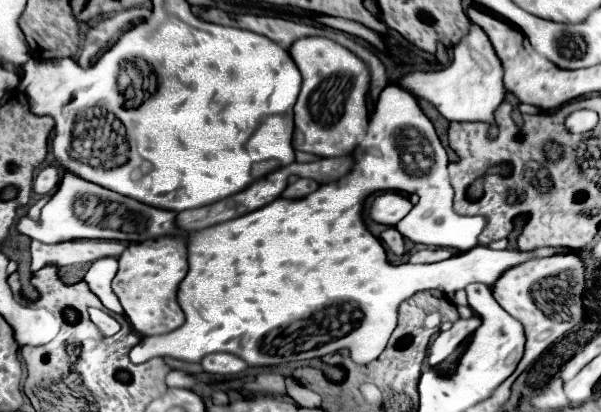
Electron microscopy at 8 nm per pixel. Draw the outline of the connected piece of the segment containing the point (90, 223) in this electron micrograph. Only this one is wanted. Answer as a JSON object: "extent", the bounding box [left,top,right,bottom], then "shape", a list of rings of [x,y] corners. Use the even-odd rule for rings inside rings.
{"extent":[18,86,570,366],"shape":[[[388,86],[380,92],[376,108],[368,122],[368,130],[366,130],[364,138],[360,138],[360,146],[356,146],[356,152],[352,152],[352,158],[356,158],[356,170],[352,170],[352,174],[348,174],[348,178],[340,178],[340,182],[324,184],[316,192],[312,192],[304,198],[298,198],[298,200],[278,198],[278,200],[270,202],[268,206],[254,210],[252,214],[244,214],[240,218],[232,218],[228,222],[208,226],[198,232],[182,230],[176,224],[176,212],[146,206],[138,200],[120,196],[112,190],[106,190],[102,186],[96,186],[92,182],[84,182],[72,174],[66,174],[62,178],[56,194],[42,208],[38,220],[32,220],[30,216],[20,218],[18,232],[26,234],[28,238],[42,240],[44,244],[46,242],[58,244],[58,242],[68,242],[68,240],[78,240],[78,238],[100,238],[100,240],[120,240],[120,242],[144,242],[144,240],[152,240],[152,238],[160,238],[160,236],[186,238],[188,274],[178,288],[178,302],[186,314],[186,322],[180,328],[176,328],[168,334],[162,334],[158,340],[158,342],[162,342],[162,346],[134,346],[130,350],[132,362],[146,362],[154,356],[170,356],[170,358],[176,358],[182,362],[200,362],[206,354],[228,352],[228,354],[244,358],[250,366],[272,366],[272,364],[284,364],[290,360],[322,358],[322,356],[334,354],[342,348],[350,348],[356,364],[370,364],[384,352],[388,338],[390,338],[392,330],[396,328],[396,316],[398,316],[400,302],[410,298],[412,294],[416,294],[420,290],[440,290],[444,294],[450,294],[450,292],[458,292],[460,286],[464,286],[464,284],[468,286],[472,282],[482,282],[482,284],[492,286],[504,270],[508,270],[528,258],[544,258],[544,256],[570,252],[568,248],[536,248],[532,252],[520,252],[520,250],[492,250],[488,246],[480,246],[478,234],[484,230],[486,218],[484,216],[458,216],[452,210],[452,186],[450,186],[448,172],[446,172],[446,166],[448,166],[446,150],[440,144],[432,122],[424,116],[416,98],[408,90],[398,90],[396,86]],[[406,128],[412,128],[412,140],[408,138]],[[398,142],[400,144],[412,142],[412,146],[414,146],[412,154],[414,152],[428,154],[428,162],[420,160],[420,164],[422,162],[424,164],[416,166],[416,174],[412,174],[412,176],[424,176],[424,178],[408,176],[403,169],[404,165],[397,148]],[[392,190],[398,190],[400,194],[416,194],[419,198],[418,203],[396,225],[397,229],[403,231],[405,237],[416,244],[456,248],[456,250],[460,250],[460,254],[452,256],[448,260],[442,260],[442,262],[434,262],[434,264],[410,264],[410,262],[400,264],[400,266],[390,264],[386,258],[384,246],[380,244],[378,238],[374,238],[368,232],[368,228],[362,222],[362,206],[370,194],[392,192]],[[100,198],[108,200],[108,202],[102,202]],[[116,202],[124,204],[126,210],[132,212],[132,214],[128,214],[128,220],[132,222],[132,226],[128,226],[124,230],[122,228],[104,228],[106,222],[116,222],[114,216],[108,214],[114,210]]]}

